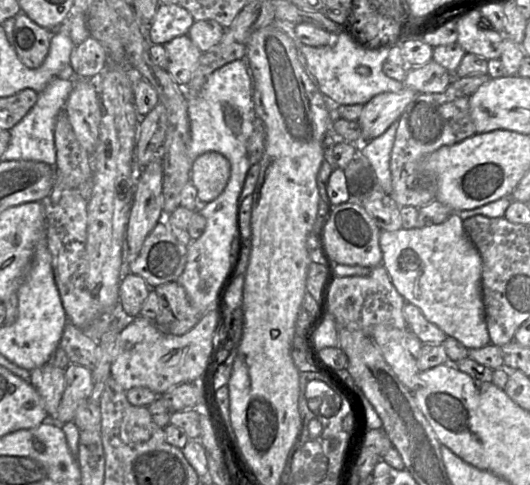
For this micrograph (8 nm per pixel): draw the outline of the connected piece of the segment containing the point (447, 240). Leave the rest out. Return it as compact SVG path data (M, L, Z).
M459 214L423 228L381 231L383 262L397 291L417 306L426 319L468 349L491 343L482 288L482 257L466 233Z

